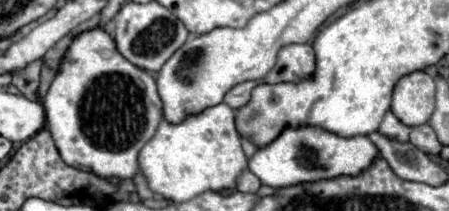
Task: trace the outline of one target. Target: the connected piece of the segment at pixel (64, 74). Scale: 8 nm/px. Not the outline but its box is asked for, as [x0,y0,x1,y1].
[44,27,162,177]

